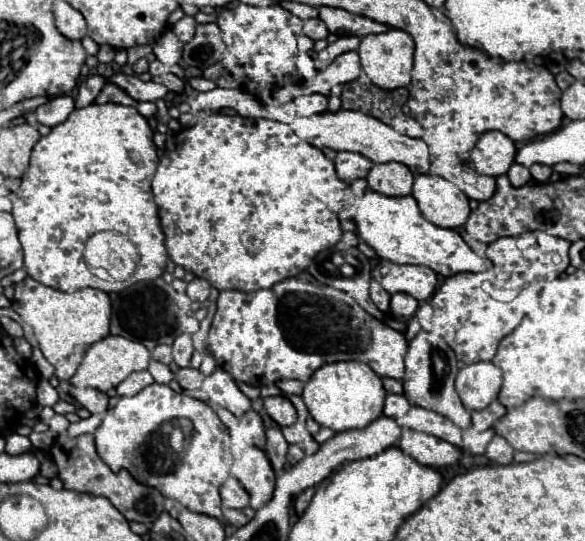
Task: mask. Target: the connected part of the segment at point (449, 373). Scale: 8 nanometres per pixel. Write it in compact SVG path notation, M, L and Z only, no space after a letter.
M418 332L410 340L410 348L406 354L406 378L404 378L404 396L410 404L422 406L426 410L434 410L446 418L450 418L456 426L468 430L470 426L470 410L462 404L458 398L458 392L454 388L454 380L460 366L456 360L454 350L446 346L446 340L432 332Z

